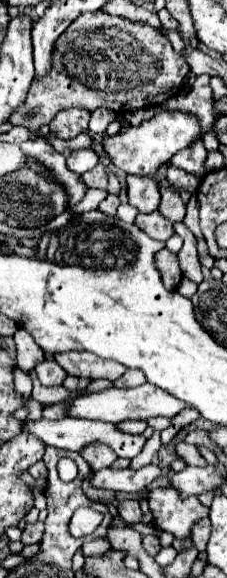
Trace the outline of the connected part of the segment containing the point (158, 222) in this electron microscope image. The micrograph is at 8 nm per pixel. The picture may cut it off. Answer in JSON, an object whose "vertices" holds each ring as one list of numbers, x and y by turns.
{"vertices":[[153,211,149,215,137,215,135,223,147,231,147,235,151,235,151,239,157,241,167,241,175,231,173,231,173,223,169,219,165,219,159,211]]}

